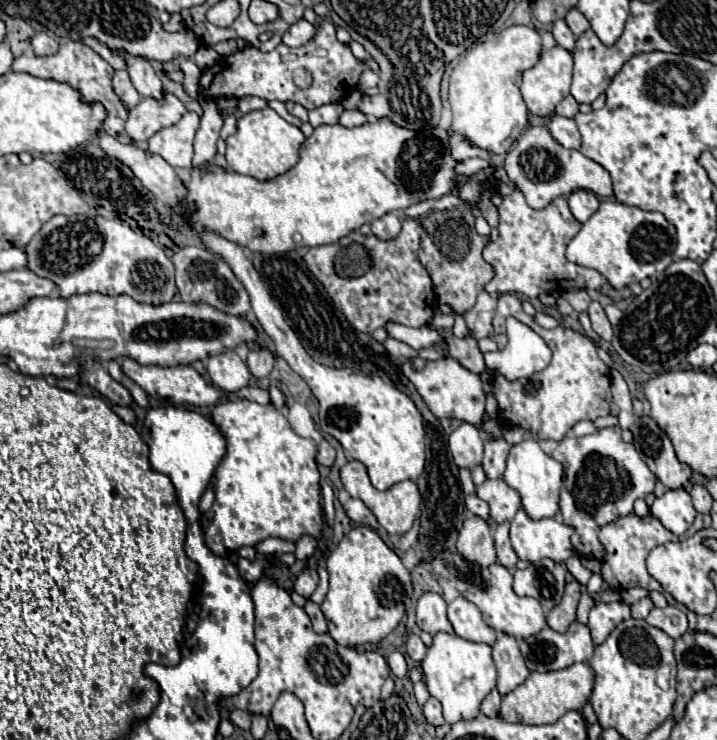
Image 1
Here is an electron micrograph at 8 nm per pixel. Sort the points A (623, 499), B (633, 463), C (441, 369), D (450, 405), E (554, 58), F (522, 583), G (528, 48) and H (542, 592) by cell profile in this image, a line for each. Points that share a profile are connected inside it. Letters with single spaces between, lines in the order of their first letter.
A B
C D
E
F H
G

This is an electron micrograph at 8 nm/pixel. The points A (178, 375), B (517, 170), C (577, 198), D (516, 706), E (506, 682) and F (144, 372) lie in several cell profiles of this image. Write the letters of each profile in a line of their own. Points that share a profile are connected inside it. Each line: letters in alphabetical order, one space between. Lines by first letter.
A F
B
C
D
E

